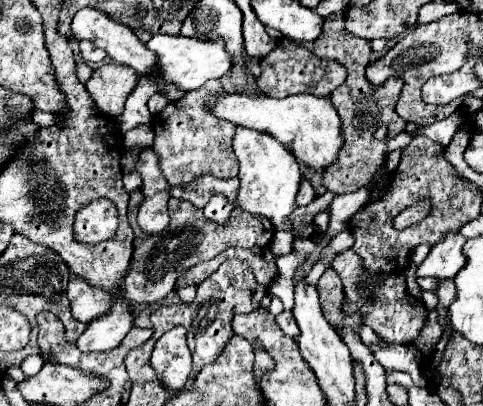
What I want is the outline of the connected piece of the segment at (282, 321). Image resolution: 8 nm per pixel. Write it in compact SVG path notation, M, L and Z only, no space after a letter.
M283 311L275 317L277 325L283 330L286 335L295 338L300 335L300 330L290 311Z

